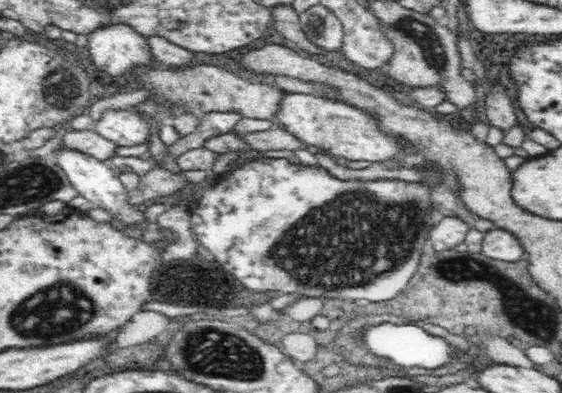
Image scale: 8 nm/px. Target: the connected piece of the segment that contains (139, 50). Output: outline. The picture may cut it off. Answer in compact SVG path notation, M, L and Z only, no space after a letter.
M120 23L101 26L87 34L87 39L87 55L100 71L111 77L126 76L153 58L147 38L132 26Z

